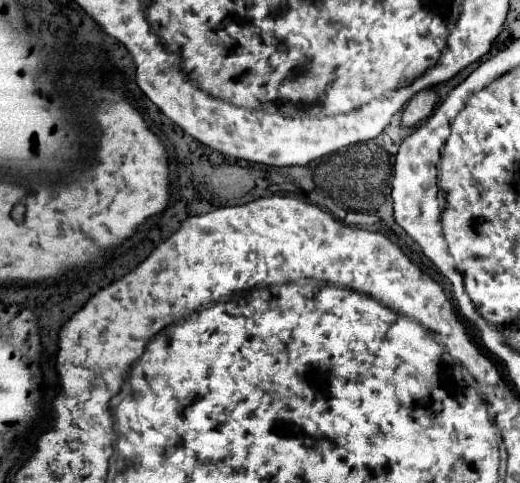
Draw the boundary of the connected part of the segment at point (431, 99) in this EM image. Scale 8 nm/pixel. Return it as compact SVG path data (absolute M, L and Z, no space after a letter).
M434 89L420 91L414 99L410 99L406 109L402 111L402 125L412 127L412 125L424 121L432 113L436 101L438 101L438 93Z

